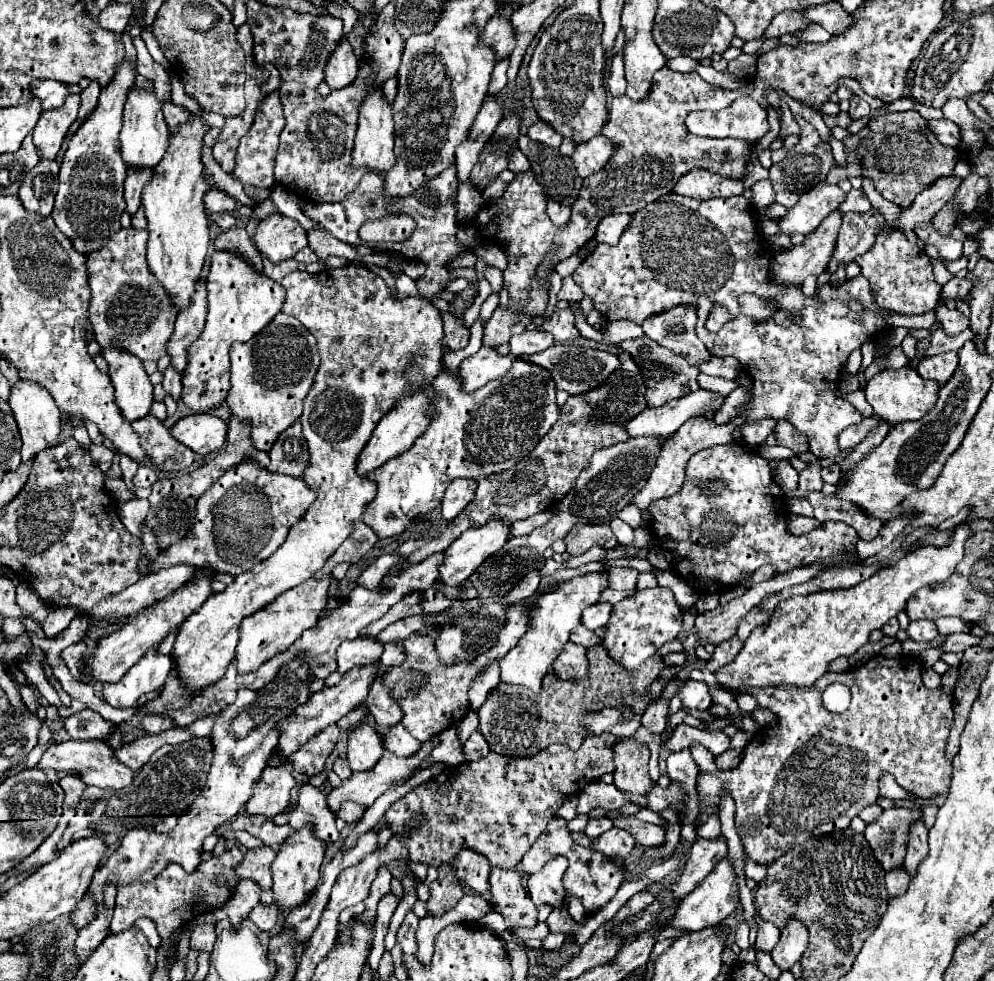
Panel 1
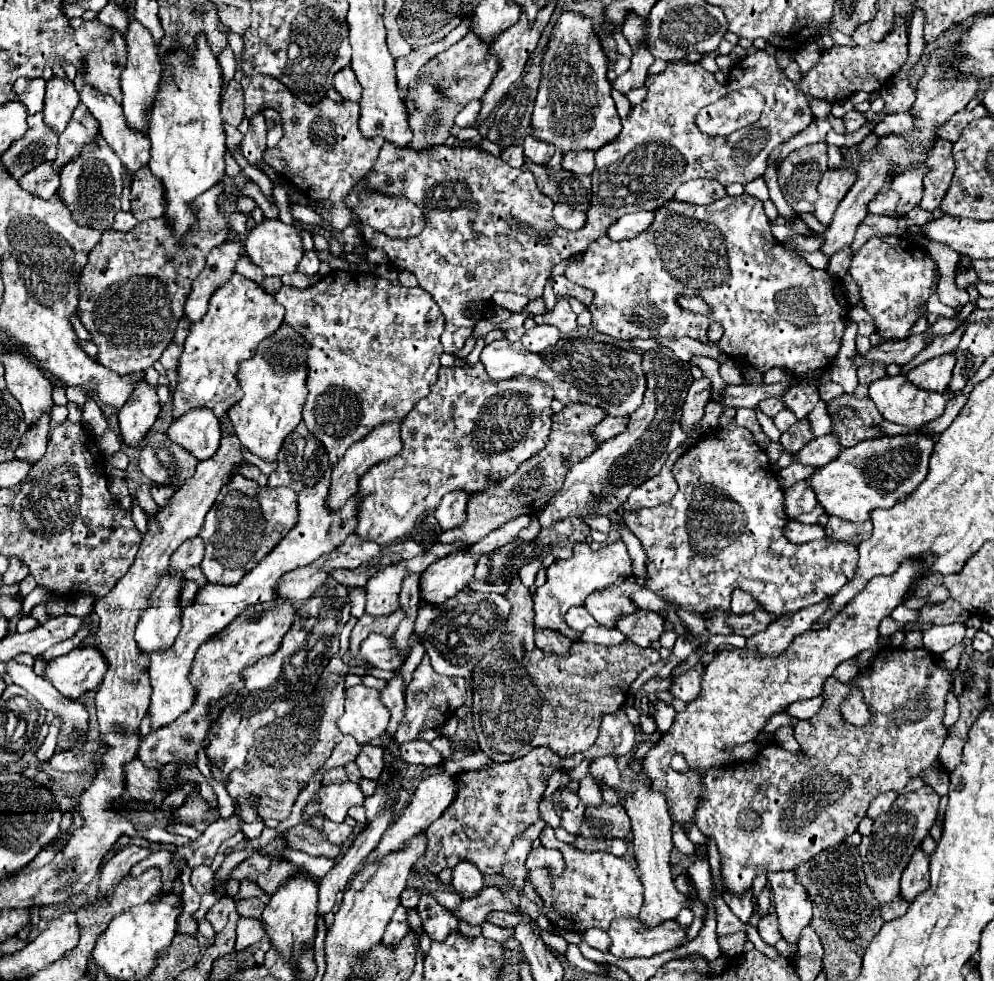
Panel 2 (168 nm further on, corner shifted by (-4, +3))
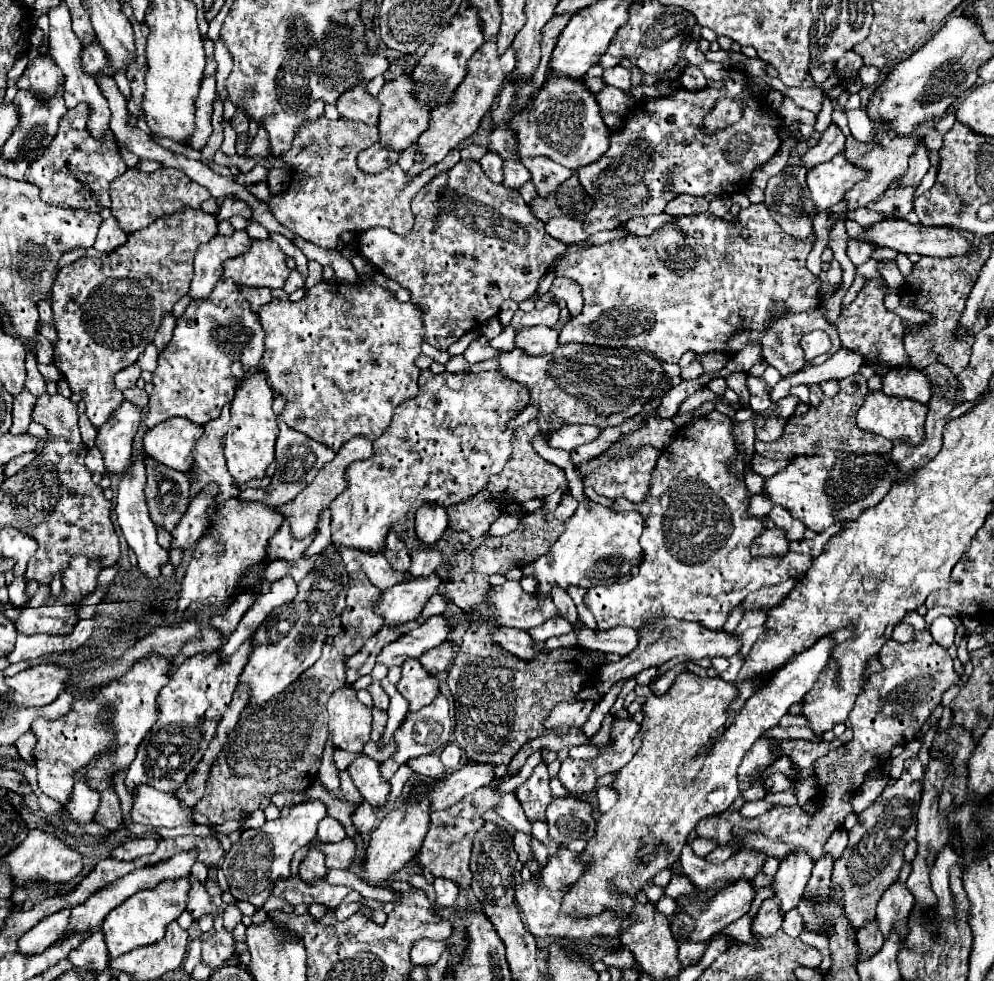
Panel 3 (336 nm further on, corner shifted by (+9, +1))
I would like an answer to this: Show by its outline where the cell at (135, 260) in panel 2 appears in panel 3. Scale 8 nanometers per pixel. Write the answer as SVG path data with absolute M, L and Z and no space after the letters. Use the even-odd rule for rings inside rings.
M180 208L174 214L166 214L154 220L144 230L128 234L126 244L116 248L110 256L80 258L70 266L64 266L62 272L58 274L58 284L54 284L52 292L52 312L60 340L54 346L52 362L64 374L66 382L70 384L70 390L82 396L86 404L86 416L90 418L94 428L100 428L118 408L118 404L124 400L122 392L114 388L116 372L138 360L144 348L154 340L154 334L160 328L162 318L170 314L172 306L188 294L194 276L192 272L194 252L202 242L212 240L216 234L218 234L218 222L214 214L208 214L202 208Z

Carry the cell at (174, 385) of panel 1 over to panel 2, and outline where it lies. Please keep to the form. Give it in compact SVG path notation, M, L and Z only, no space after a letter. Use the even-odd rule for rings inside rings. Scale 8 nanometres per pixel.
M171 342L169 344L169 348L161 354L161 358L159 358L159 362L163 364L163 368L177 368L177 360L179 360L179 356L181 356L181 346L179 344L175 344L175 342Z

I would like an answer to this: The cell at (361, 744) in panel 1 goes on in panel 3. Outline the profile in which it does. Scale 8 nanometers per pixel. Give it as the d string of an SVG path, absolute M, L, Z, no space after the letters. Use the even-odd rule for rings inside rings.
M358 754L356 760L348 766L348 774L368 804L380 806L380 808L386 804L390 784L382 780L376 760L372 760L366 754Z

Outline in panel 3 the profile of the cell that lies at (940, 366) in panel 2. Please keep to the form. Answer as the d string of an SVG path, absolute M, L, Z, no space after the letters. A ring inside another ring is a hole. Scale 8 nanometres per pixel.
M898 366L898 368L890 368L890 372L884 374L882 392L886 392L888 396L912 398L912 400L928 404L930 392L932 392L932 382L918 368Z

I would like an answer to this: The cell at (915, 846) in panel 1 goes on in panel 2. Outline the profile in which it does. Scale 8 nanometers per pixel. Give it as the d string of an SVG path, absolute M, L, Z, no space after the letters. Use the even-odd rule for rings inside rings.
M915 850L911 862L907 864L907 870L903 870L901 878L901 896L905 902L913 902L915 896L927 890L929 886L929 858L923 854L923 850Z

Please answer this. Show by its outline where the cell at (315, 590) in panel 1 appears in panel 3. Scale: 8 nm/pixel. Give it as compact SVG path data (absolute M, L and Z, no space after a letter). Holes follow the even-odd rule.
M248 638L230 658L220 656L220 650L210 654L196 654L184 660L184 664L172 674L170 682L160 690L160 712L162 716L154 724L154 728L144 736L138 746L138 754L128 768L126 786L130 792L138 784L148 784L164 792L174 792L186 774L194 770L194 766L202 760L210 740L214 738L216 726L228 708L232 694L238 684L238 676L242 674L250 654L252 654L252 638Z

